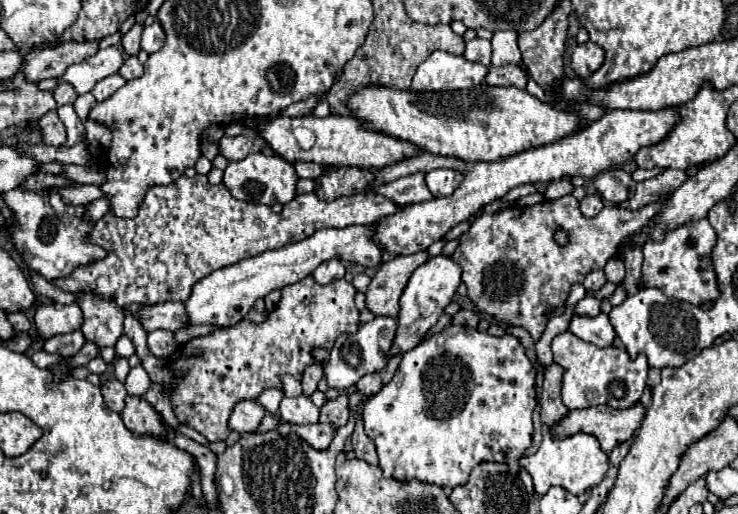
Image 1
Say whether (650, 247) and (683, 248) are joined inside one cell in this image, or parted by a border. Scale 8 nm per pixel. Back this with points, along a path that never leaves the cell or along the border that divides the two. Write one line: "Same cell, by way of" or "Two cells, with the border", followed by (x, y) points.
Same cell, by way of (656, 247), (670, 242)

